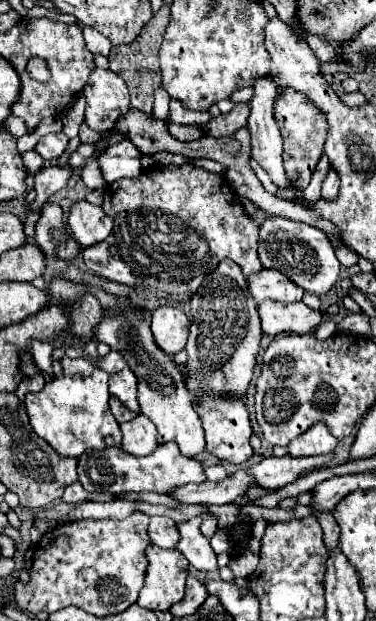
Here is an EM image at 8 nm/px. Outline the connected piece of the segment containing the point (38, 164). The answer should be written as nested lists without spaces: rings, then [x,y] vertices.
[[[30,150],[30,152],[24,152],[24,154],[22,154],[22,158],[24,158],[26,172],[30,172],[30,174],[36,174],[36,172],[40,172],[40,170],[42,170],[42,164],[44,164],[44,160],[42,160],[42,158],[40,158],[40,154],[36,154],[34,150]]]

